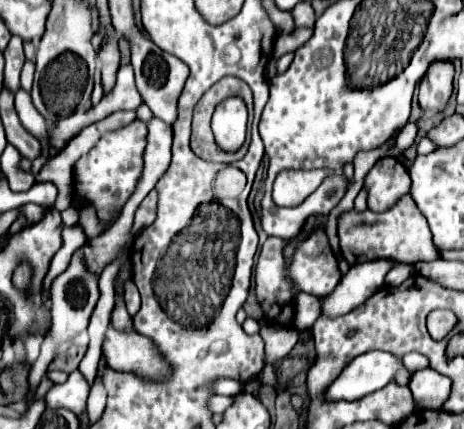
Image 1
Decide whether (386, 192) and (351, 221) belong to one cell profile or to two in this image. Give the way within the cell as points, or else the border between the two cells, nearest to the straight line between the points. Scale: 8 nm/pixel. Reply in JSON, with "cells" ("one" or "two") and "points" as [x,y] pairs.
{"cells":"two","points":[[368,209],[371,209],[373,212],[376,213],[387,211],[389,208],[392,208],[400,199],[403,199],[407,194],[410,194]]}

